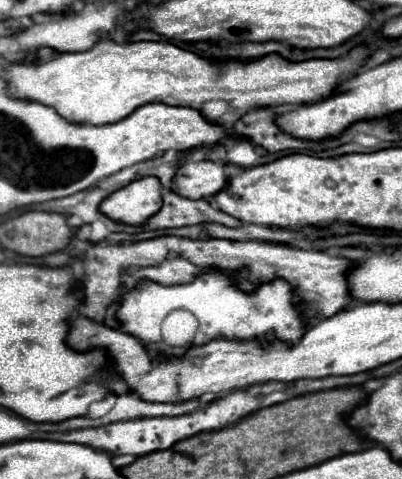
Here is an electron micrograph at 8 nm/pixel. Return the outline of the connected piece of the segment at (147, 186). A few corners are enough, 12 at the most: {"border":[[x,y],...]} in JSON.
{"border":[[157,178],[135,180],[101,202],[123,224],[143,224],[159,208]]}

